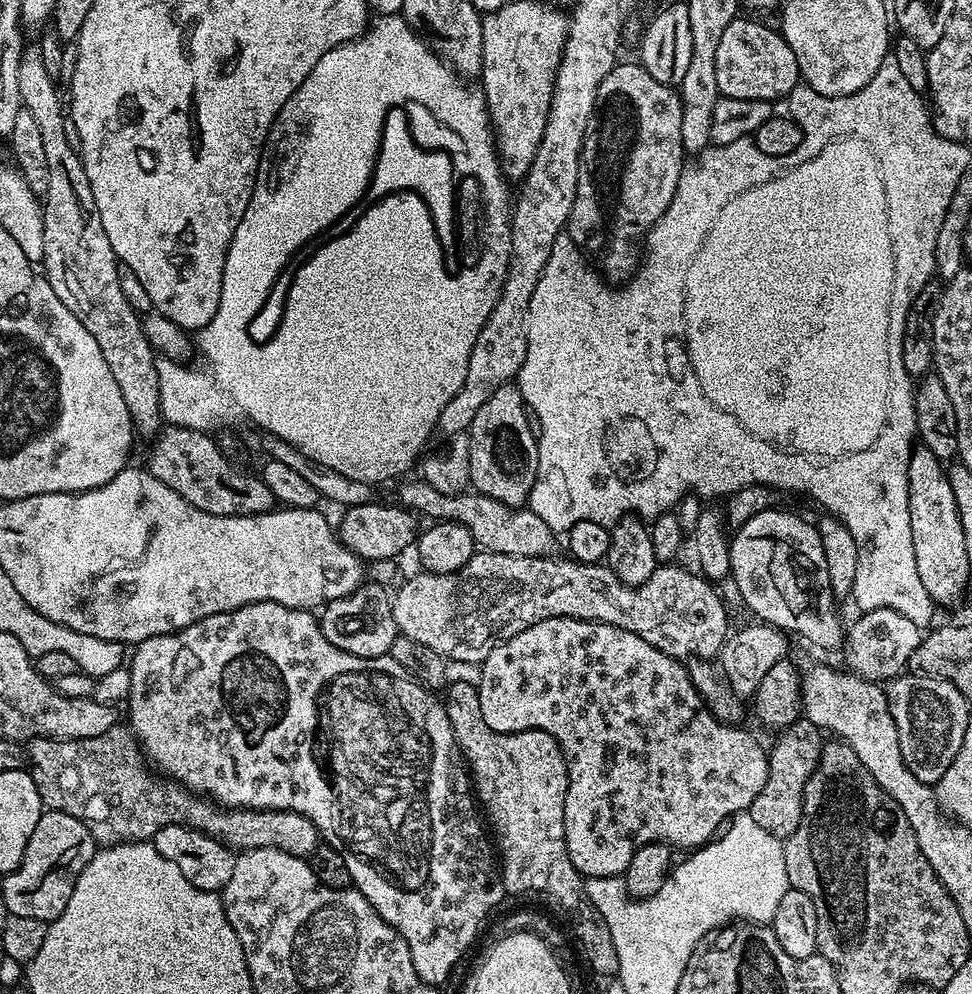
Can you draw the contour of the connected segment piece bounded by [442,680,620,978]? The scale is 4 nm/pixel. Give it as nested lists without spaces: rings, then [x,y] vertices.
[[[456,680],[451,684],[452,681],[443,693],[445,696],[442,696],[442,703],[446,710],[446,718],[450,718],[459,755],[460,752],[464,755],[464,760],[472,771],[470,784],[474,789],[475,799],[486,820],[488,815],[487,823],[490,825],[490,832],[498,849],[498,871],[504,882],[505,893],[509,897],[529,896],[533,900],[531,903],[543,909],[567,933],[570,940],[576,943],[581,958],[598,975],[608,976],[604,978],[615,977],[620,967],[618,954],[614,950],[614,938],[610,938],[610,926],[585,898],[584,880],[574,866],[574,862],[570,862],[570,854],[566,850],[564,795],[568,789],[568,765],[564,753],[560,750],[560,744],[550,734],[537,728],[521,732],[490,730],[490,726],[486,726],[480,713],[479,687],[468,680]]]

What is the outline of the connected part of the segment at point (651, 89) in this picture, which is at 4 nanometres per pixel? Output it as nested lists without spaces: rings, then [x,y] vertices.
[[[618,62],[610,74],[602,78],[602,86],[598,86],[592,117],[586,126],[584,148],[580,151],[578,190],[566,232],[589,257],[595,260],[596,256],[599,271],[609,281],[624,282],[635,273],[638,245],[656,225],[658,218],[662,218],[666,206],[670,206],[674,198],[674,190],[686,167],[682,112],[679,91],[671,84],[658,82],[658,78],[650,78],[638,62]]]

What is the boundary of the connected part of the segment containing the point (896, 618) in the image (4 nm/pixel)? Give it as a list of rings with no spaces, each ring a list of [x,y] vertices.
[[[894,610],[868,611],[861,613],[858,618],[845,635],[842,650],[846,658],[845,667],[853,675],[872,683],[888,682],[901,675],[921,642],[921,629]]]

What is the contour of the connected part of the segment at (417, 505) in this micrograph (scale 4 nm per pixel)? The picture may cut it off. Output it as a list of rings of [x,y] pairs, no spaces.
[[[415,479],[403,481],[405,484],[400,488],[399,503],[414,514],[429,516],[429,521],[449,520],[466,526],[477,549],[522,558],[552,556],[555,553],[557,533],[553,532],[550,526],[546,526],[546,522],[542,522],[542,518],[538,518],[538,514],[534,514],[531,508],[510,508],[497,500],[480,495],[475,490],[466,491],[461,496],[441,494],[424,479]]]

